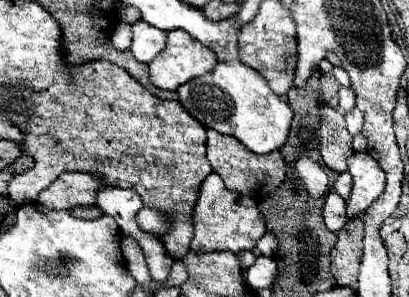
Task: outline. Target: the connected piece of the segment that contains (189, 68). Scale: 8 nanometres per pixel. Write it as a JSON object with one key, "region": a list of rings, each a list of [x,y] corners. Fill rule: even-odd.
{"region":[[[172,29],[168,31],[166,49],[150,63],[150,79],[160,89],[176,91],[182,83],[210,73],[216,63],[216,55],[210,47],[182,29]]]}

